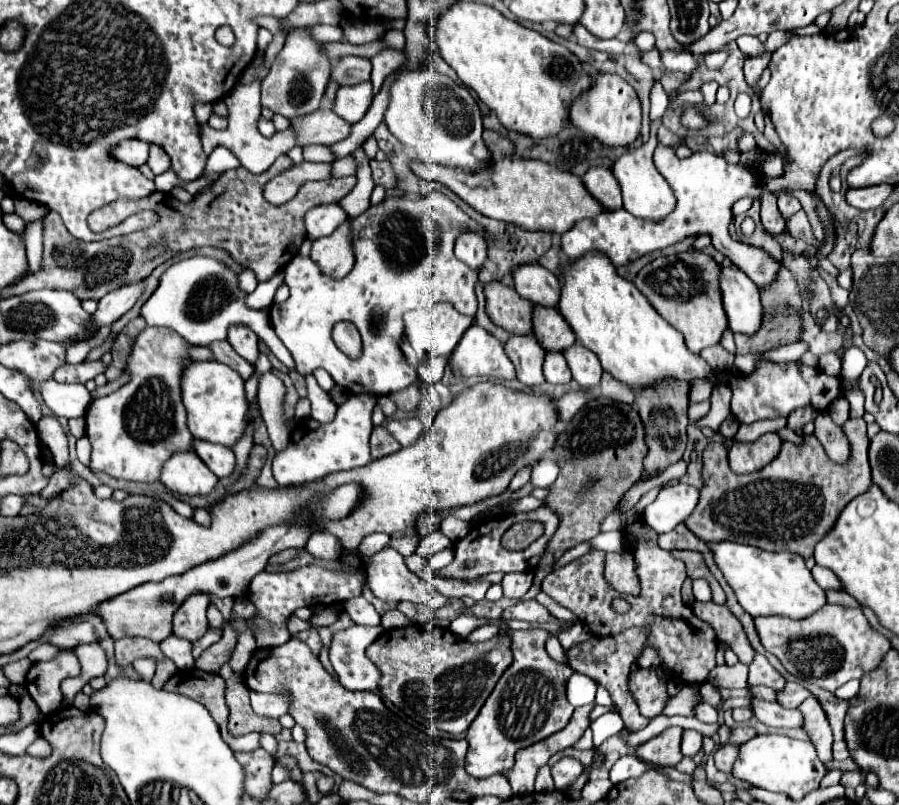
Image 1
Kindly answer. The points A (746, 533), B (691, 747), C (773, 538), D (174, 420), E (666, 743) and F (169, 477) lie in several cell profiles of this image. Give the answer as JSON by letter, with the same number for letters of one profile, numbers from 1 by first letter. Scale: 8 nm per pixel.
{"A":1,"B":2,"C":1,"D":3,"E":4,"F":5}

